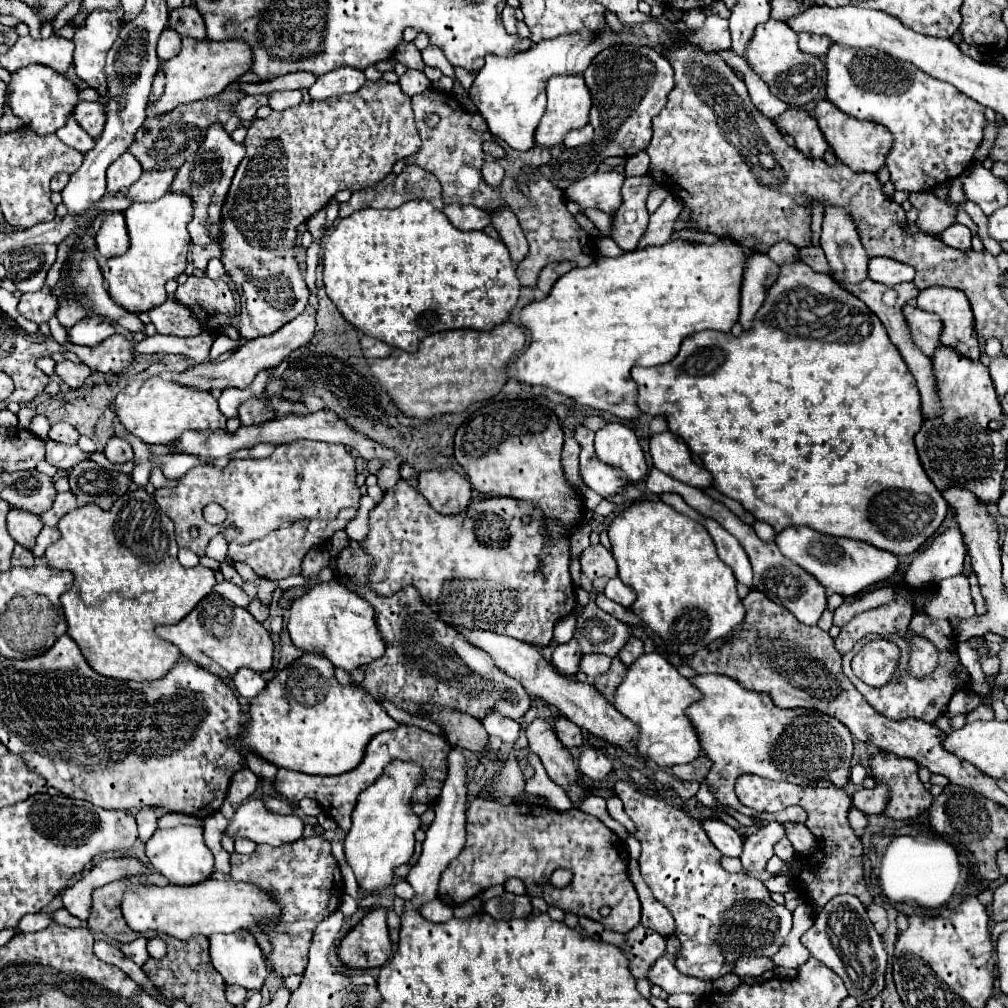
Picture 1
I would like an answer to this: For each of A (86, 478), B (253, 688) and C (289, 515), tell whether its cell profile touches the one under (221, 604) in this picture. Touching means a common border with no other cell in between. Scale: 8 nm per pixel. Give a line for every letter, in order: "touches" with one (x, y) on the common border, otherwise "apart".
A: apart
B: touches (248, 668)
C: apart

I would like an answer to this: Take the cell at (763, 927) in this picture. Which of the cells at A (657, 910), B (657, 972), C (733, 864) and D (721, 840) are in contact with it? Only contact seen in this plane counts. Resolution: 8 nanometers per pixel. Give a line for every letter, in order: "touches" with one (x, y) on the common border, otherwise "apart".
A: touches (654, 896)
B: touches (689, 974)
C: touches (727, 870)
D: touches (709, 838)

